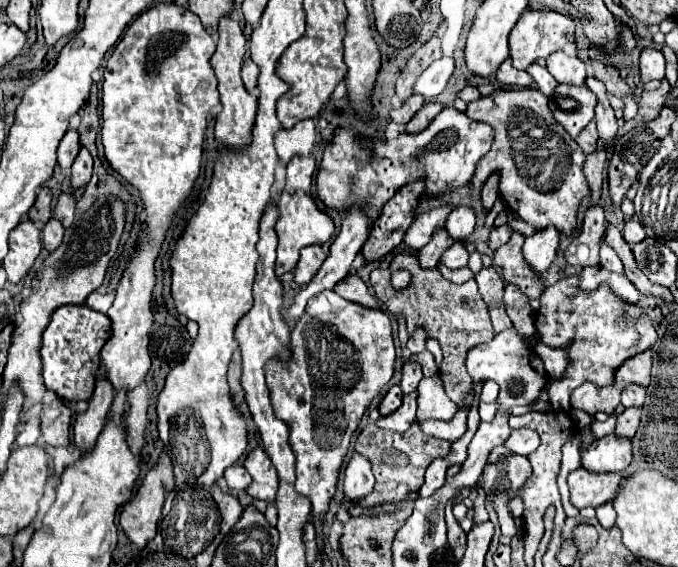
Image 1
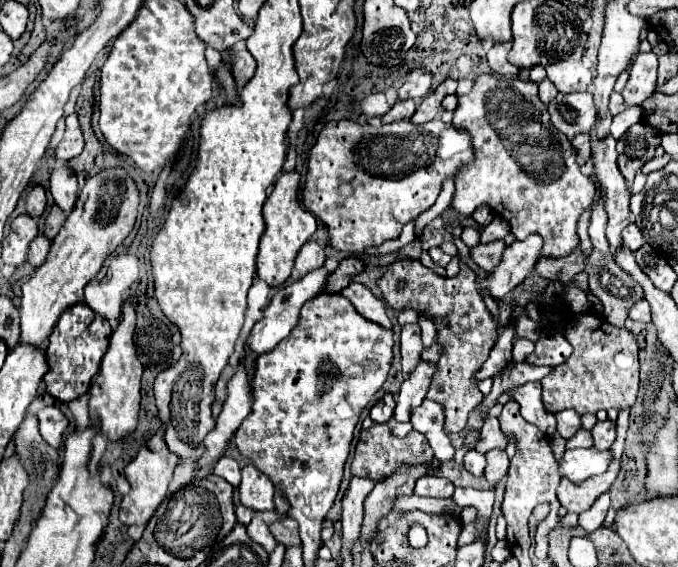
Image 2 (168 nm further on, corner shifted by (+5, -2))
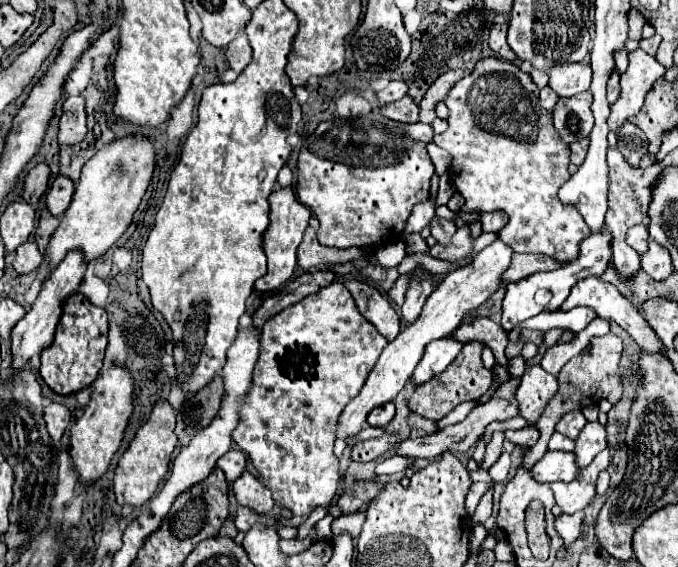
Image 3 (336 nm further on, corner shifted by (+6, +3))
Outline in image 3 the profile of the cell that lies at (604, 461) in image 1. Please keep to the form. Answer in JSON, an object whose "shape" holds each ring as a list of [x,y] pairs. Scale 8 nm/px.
{"shape":[[[547,451],[535,465],[533,477],[541,483],[555,483],[555,481],[573,481],[579,475],[579,465],[575,453],[565,451]]]}

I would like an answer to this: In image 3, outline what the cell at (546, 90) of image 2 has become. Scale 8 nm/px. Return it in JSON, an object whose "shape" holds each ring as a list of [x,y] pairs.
{"shape":[[[543,87],[543,89],[541,89],[541,95],[539,95],[539,99],[541,99],[541,105],[543,105],[547,111],[553,111],[553,107],[555,107],[555,103],[557,103],[559,95],[557,95],[553,89],[549,89],[549,87]]]}

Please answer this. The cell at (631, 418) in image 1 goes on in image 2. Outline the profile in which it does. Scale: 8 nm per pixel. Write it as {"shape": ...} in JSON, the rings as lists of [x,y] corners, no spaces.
{"shape":[[[610,420],[596,422],[596,426],[590,430],[592,438],[594,438],[594,448],[598,448],[598,450],[610,450],[610,446],[614,444],[614,438],[616,438],[614,428],[616,428],[616,424],[610,422]]]}

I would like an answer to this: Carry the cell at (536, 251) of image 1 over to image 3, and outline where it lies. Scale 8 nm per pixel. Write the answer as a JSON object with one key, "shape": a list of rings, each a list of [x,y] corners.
{"shape":[[[497,239],[495,243],[485,247],[481,253],[477,253],[471,263],[467,263],[463,267],[457,267],[455,271],[451,271],[437,285],[433,295],[427,297],[425,307],[423,307],[417,323],[413,323],[413,327],[405,327],[383,349],[377,365],[369,373],[369,379],[367,379],[365,387],[361,389],[361,393],[341,413],[337,437],[349,437],[349,435],[359,433],[365,427],[365,419],[367,419],[367,413],[371,409],[395,399],[395,395],[403,389],[403,385],[409,381],[411,373],[415,371],[417,363],[421,361],[427,343],[431,343],[435,339],[443,339],[445,335],[451,335],[461,325],[461,319],[463,319],[465,313],[477,309],[481,303],[485,303],[497,291],[497,287],[503,281],[503,273],[511,265],[511,257],[513,257],[513,249],[507,243],[503,243],[501,239]]]}

